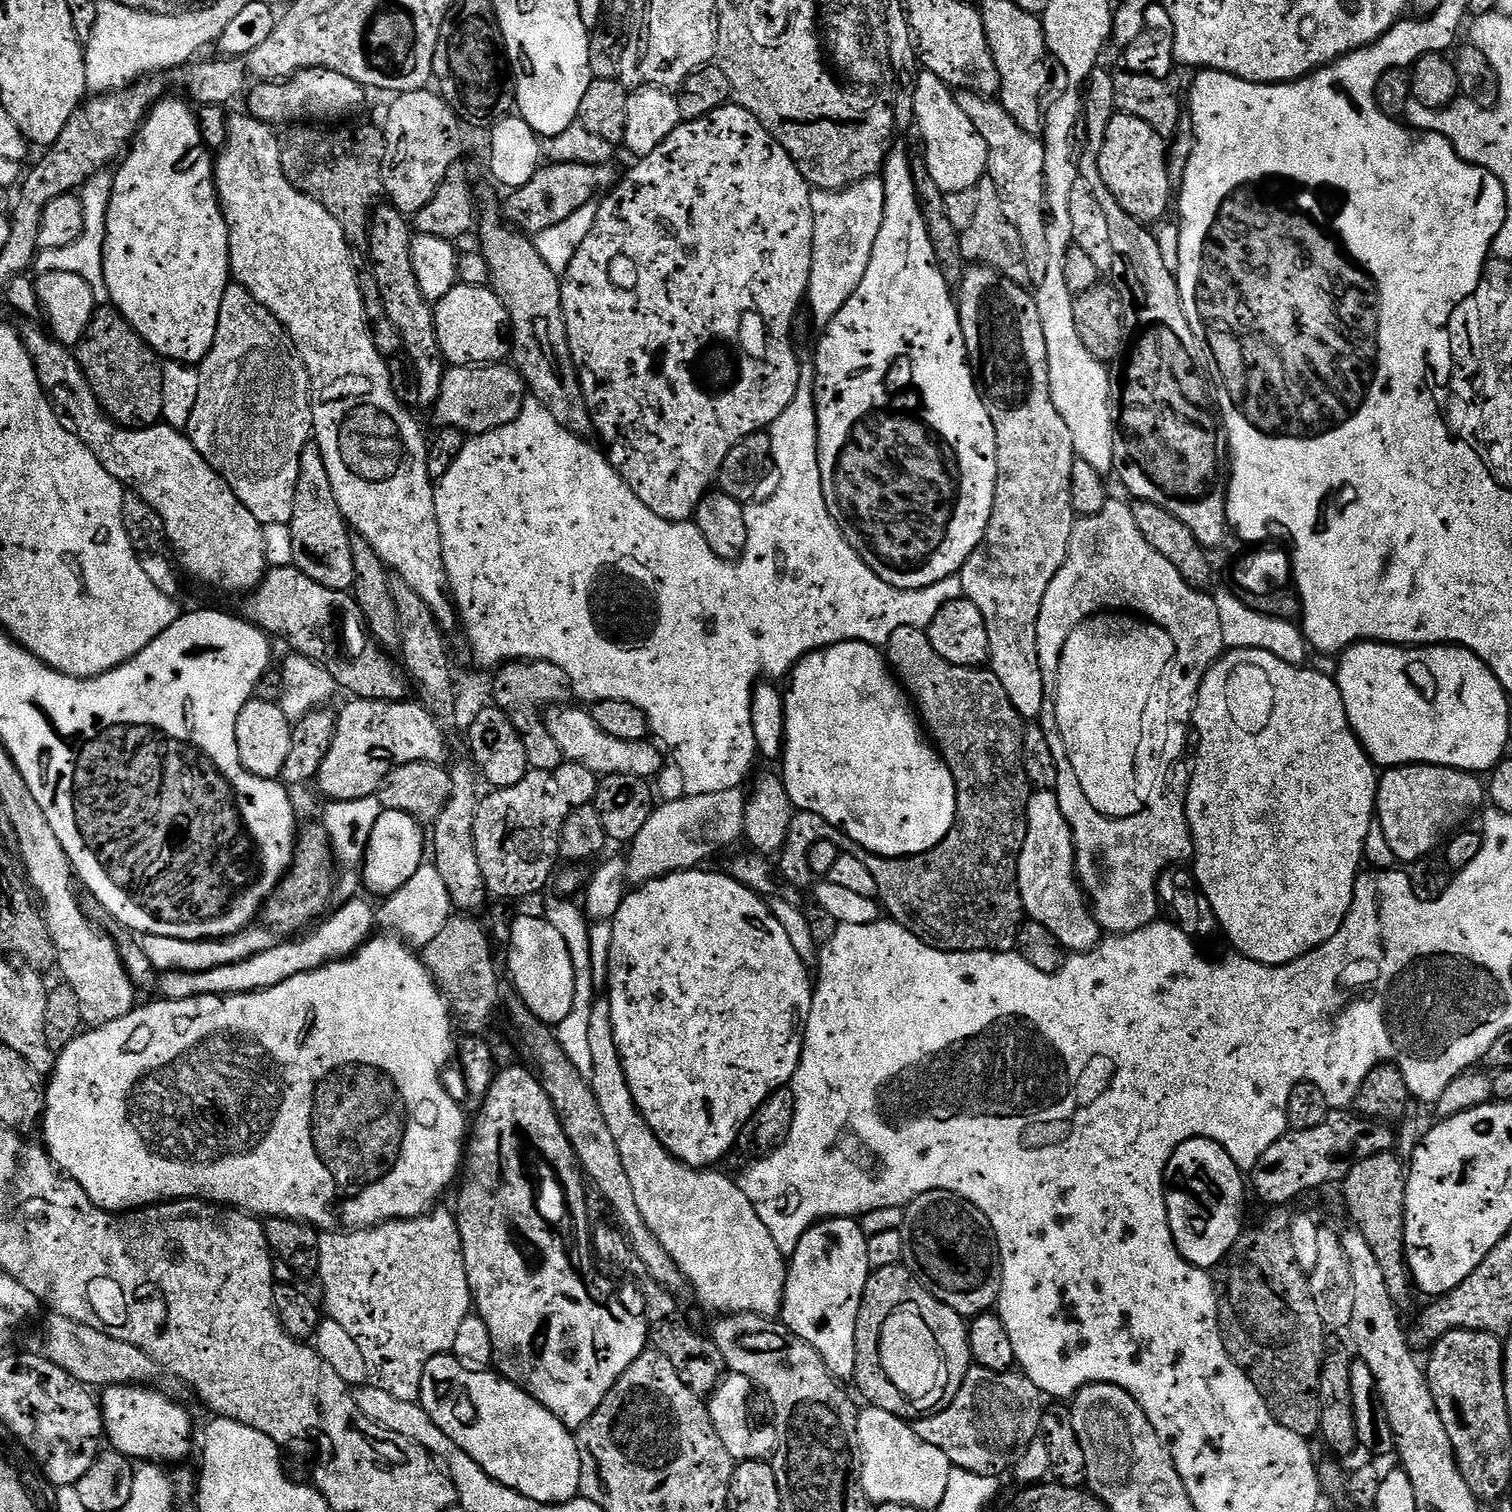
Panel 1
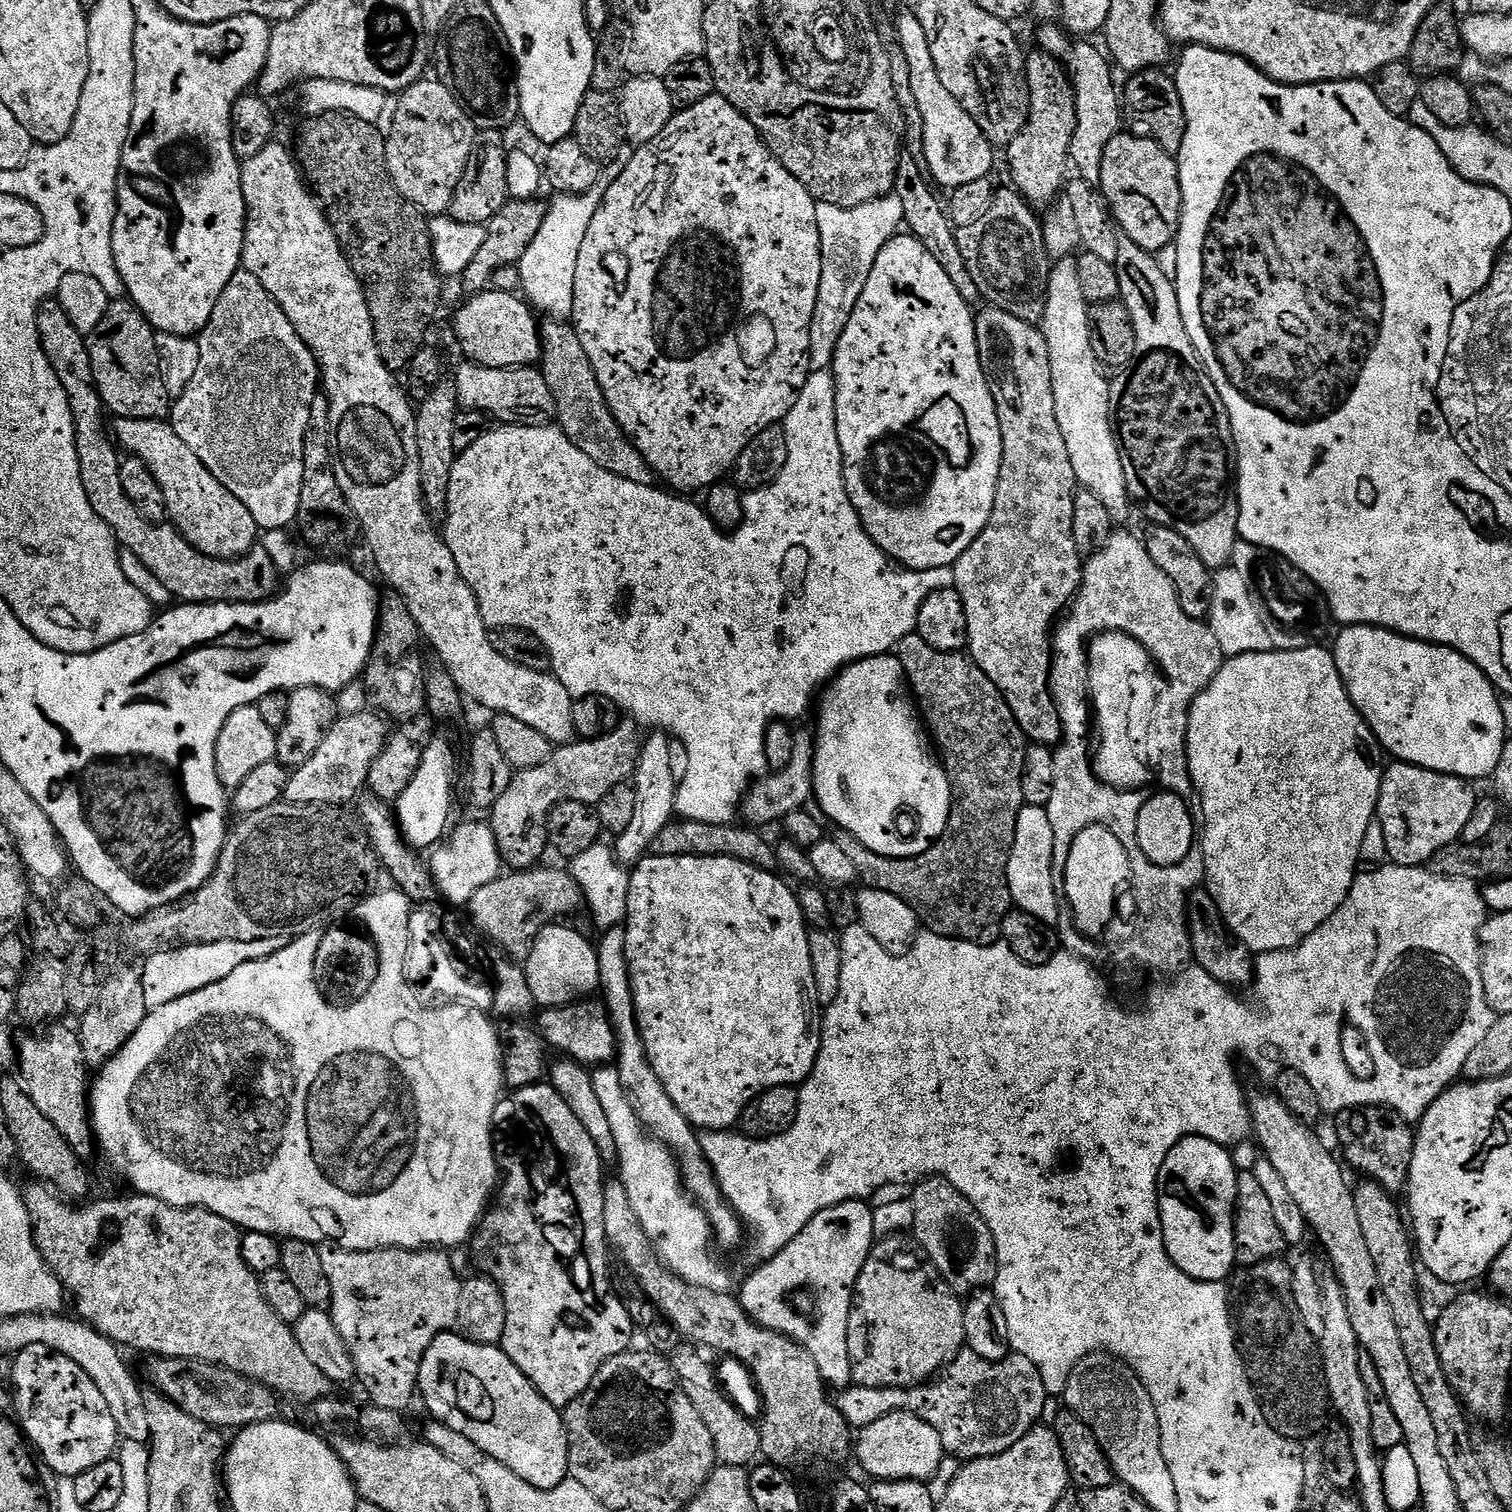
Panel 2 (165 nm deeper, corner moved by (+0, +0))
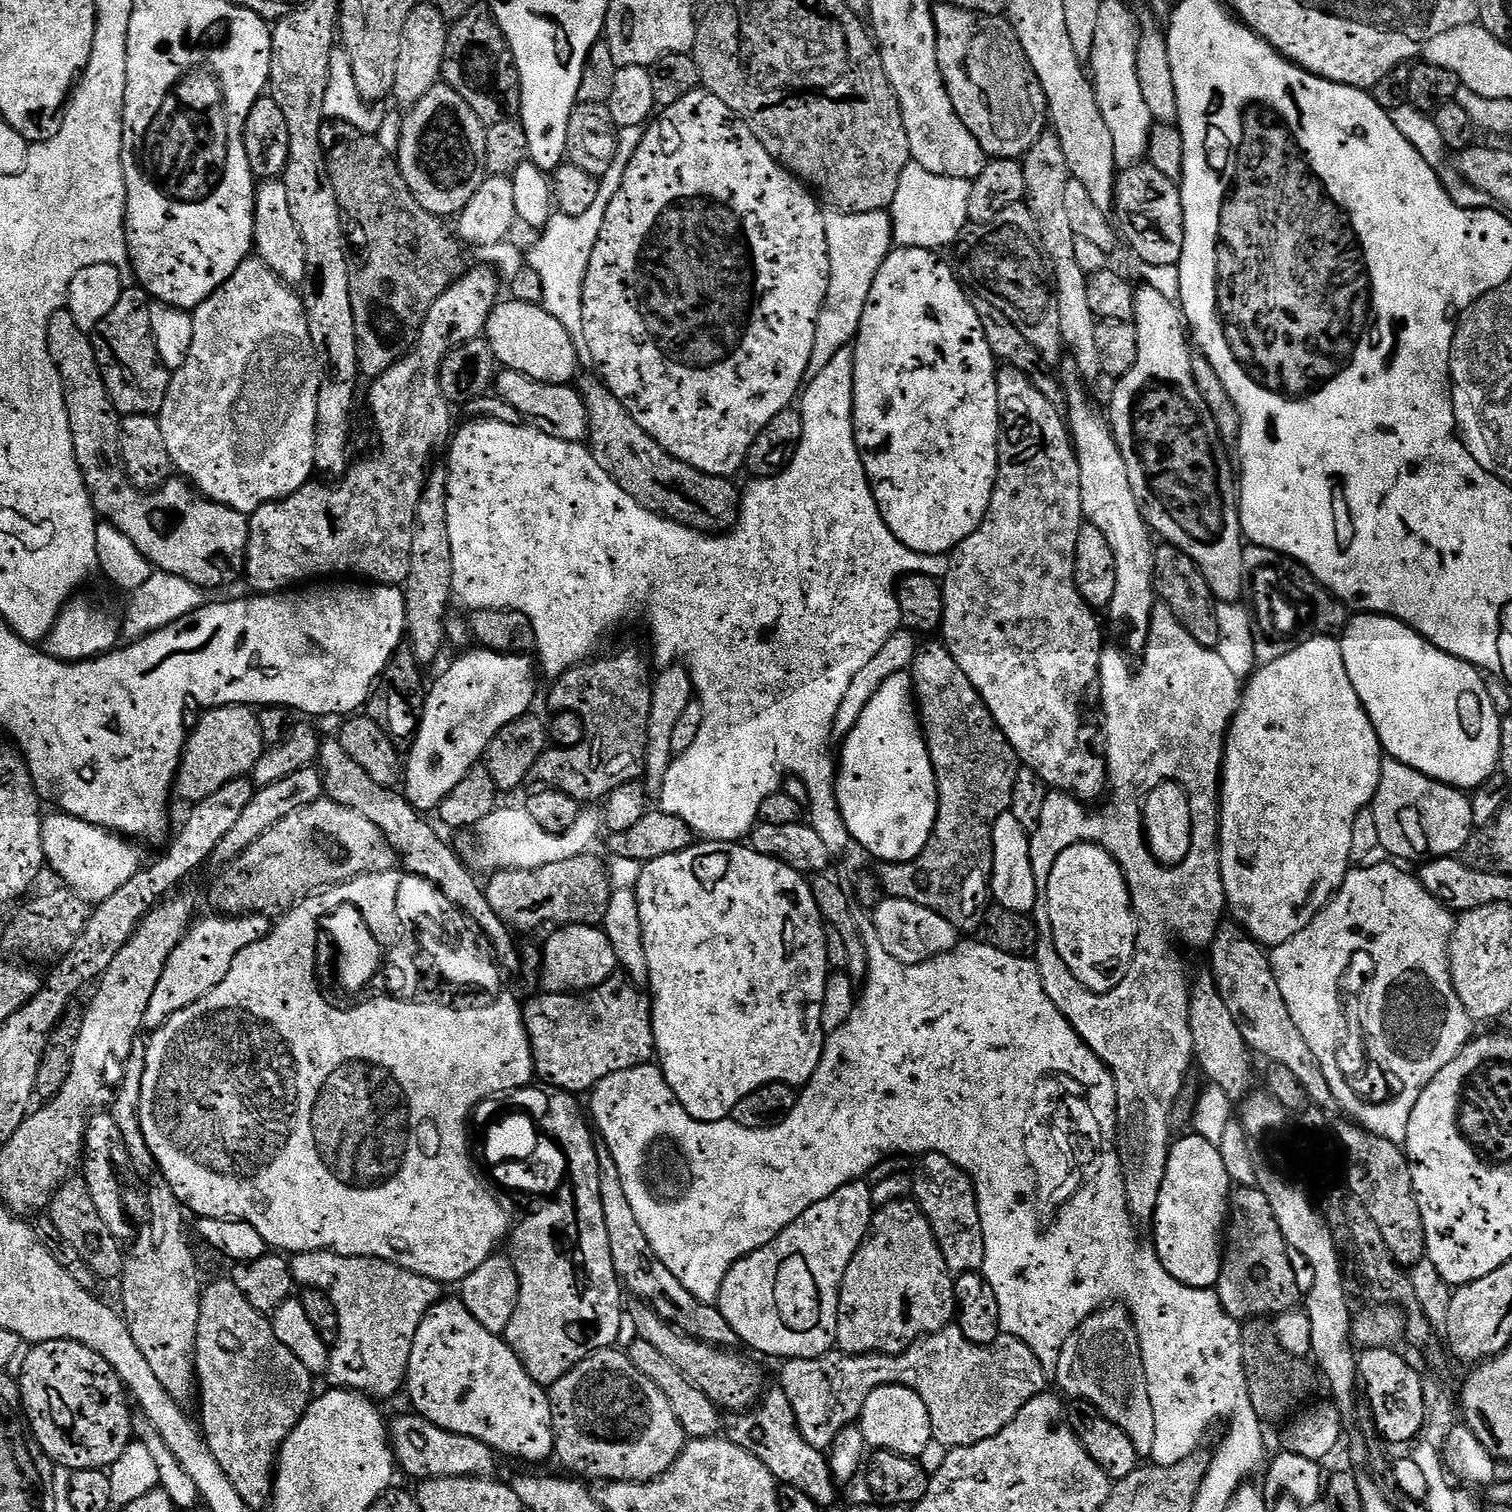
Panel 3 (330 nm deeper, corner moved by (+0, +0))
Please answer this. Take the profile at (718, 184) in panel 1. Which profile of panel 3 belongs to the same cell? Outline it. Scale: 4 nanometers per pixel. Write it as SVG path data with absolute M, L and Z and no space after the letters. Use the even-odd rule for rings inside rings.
M697 90L686 94L686 98L682 98L682 102L674 102L674 106L663 109L644 128L642 142L638 146L638 150L634 150L634 158L630 158L630 166L626 166L626 175L622 178L622 186L618 186L618 194L614 194L614 202L610 202L610 208L605 214L601 233L598 234L597 244L594 246L594 252L590 256L589 266L585 272L584 289L582 290L583 329L586 332L586 341L590 344L595 371L600 379L620 399L622 406L626 406L626 410L630 410L634 422L638 422L638 426L642 426L642 430L646 430L646 434L650 434L656 439L658 446L665 448L674 458L694 466L694 470L702 470L706 474L714 474L715 476L735 477L735 472L739 468L743 469L745 467L750 446L754 442L754 438L766 426L766 422L770 422L770 418L774 418L774 414L793 407L794 401L801 395L806 384L804 375L806 374L806 368L810 365L814 347L815 326L830 282L830 254L827 250L824 215L825 213L822 211L817 197L805 185L801 184L787 168L781 166L762 146L762 142L758 138L754 138L754 134L746 127L744 121L739 120L726 106L726 102L722 102L722 98L718 98L712 92Z

